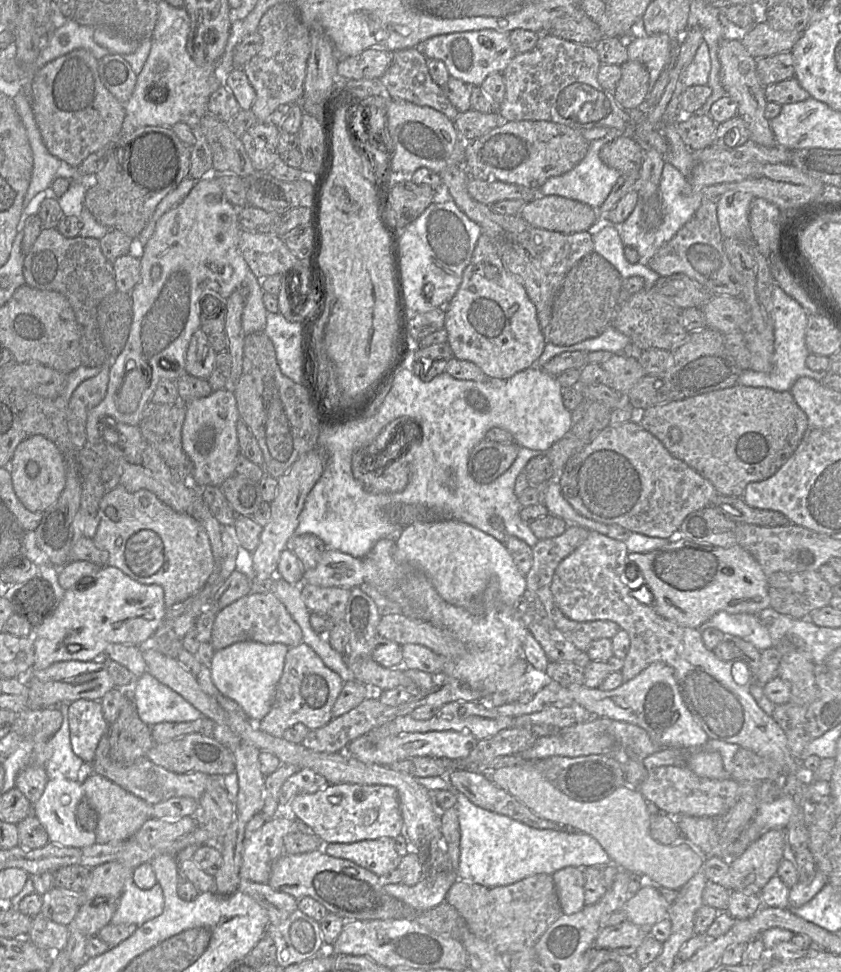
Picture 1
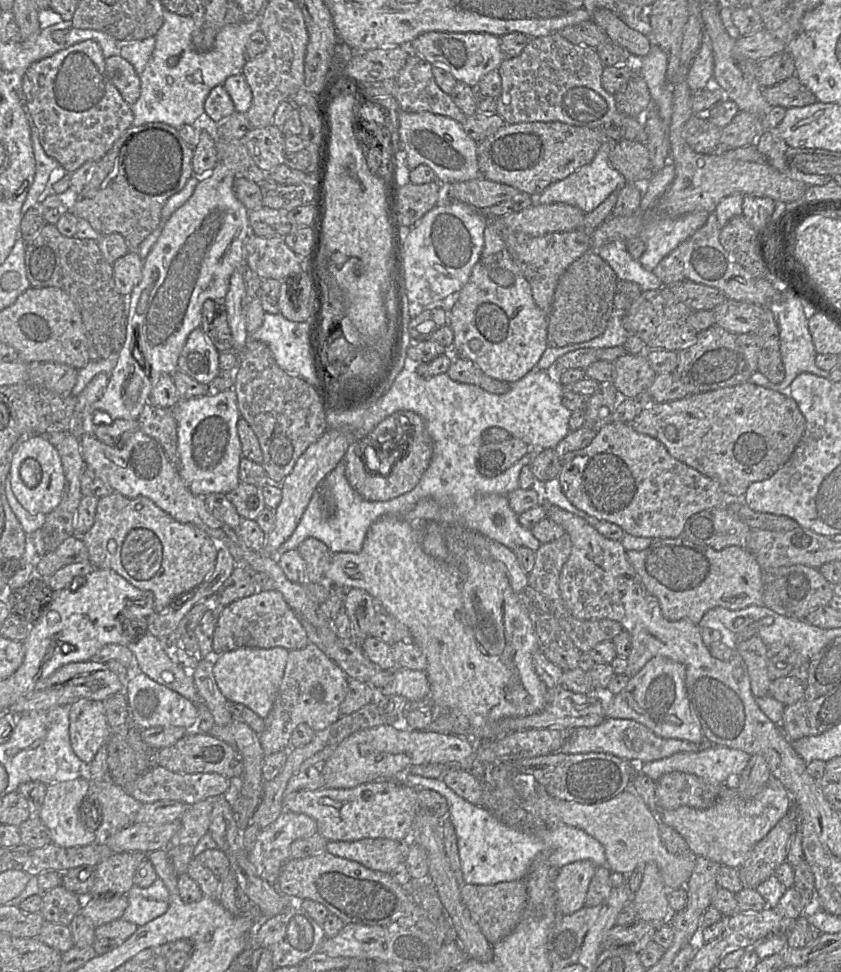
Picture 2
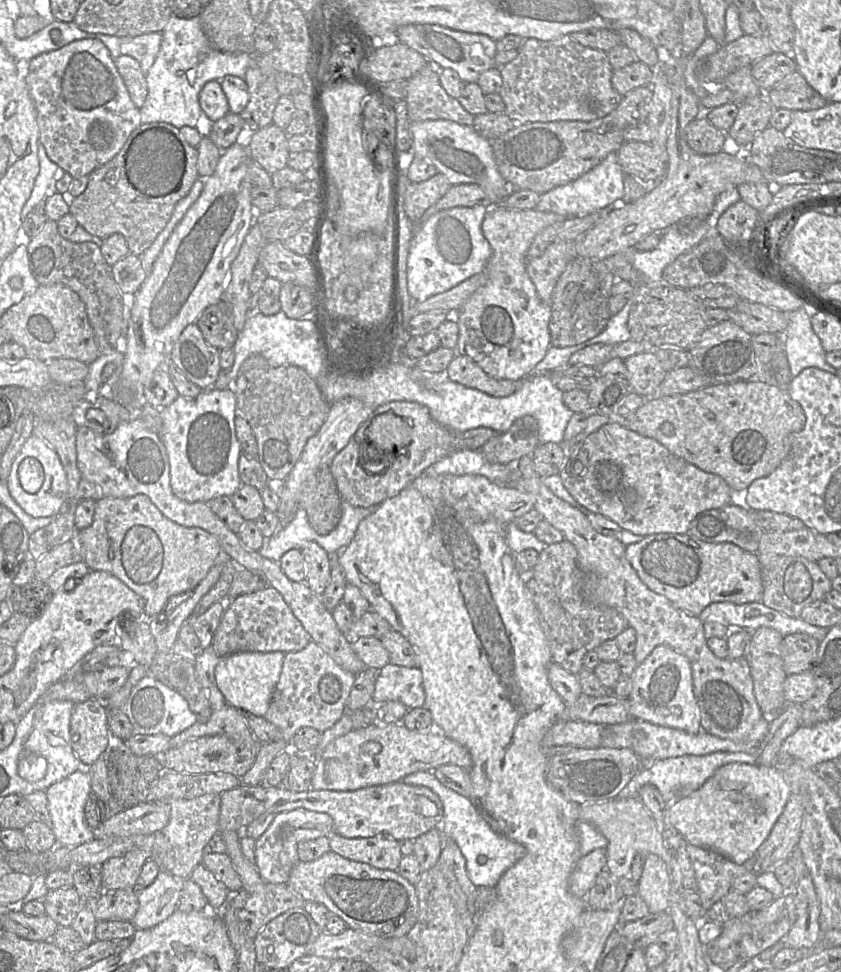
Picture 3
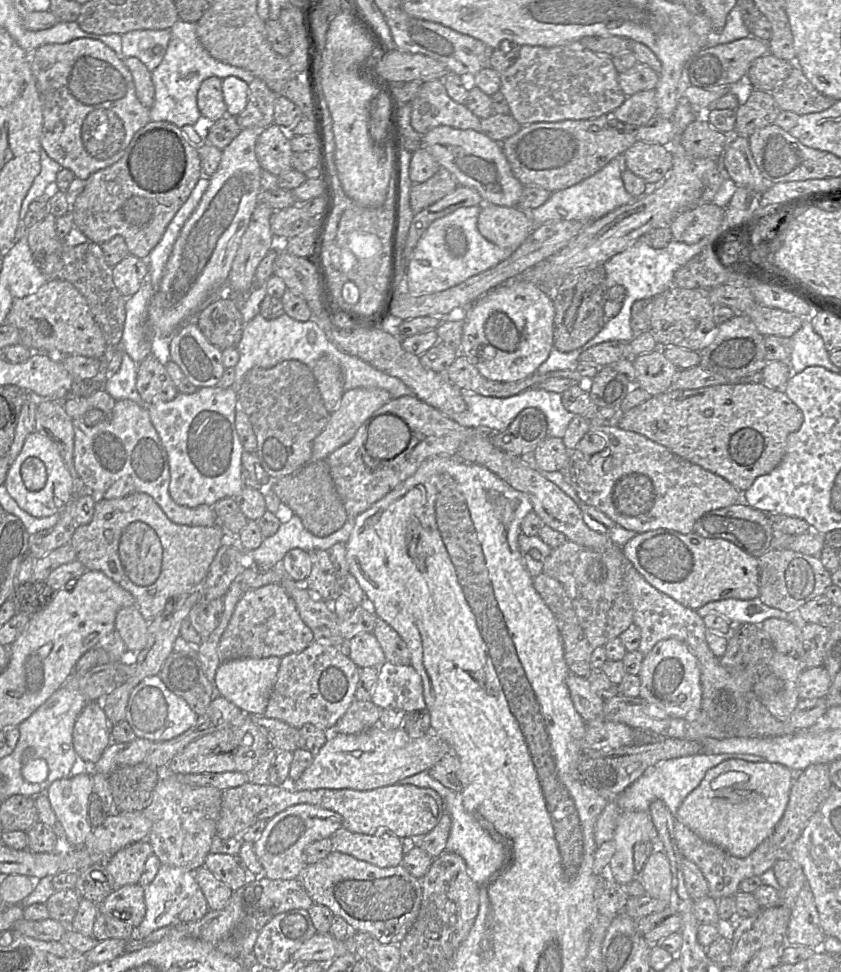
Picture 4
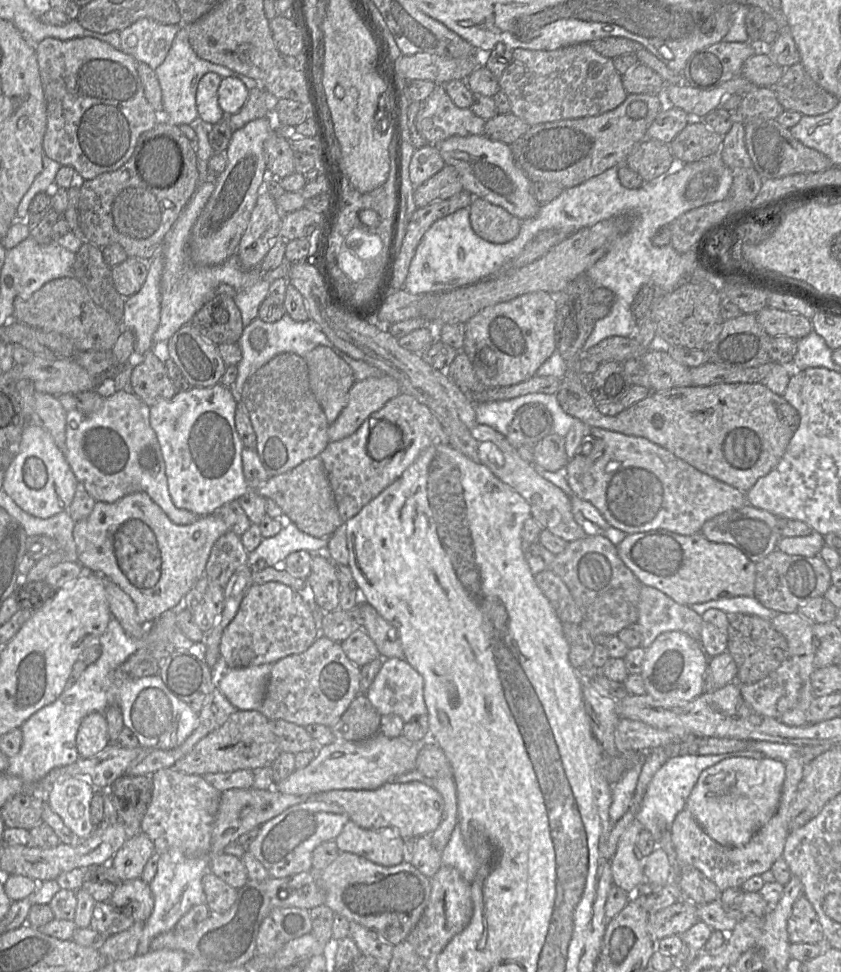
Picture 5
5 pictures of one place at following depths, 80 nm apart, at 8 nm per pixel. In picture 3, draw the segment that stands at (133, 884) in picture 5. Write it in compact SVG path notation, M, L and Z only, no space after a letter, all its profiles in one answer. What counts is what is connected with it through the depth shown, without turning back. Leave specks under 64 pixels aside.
M136 888L104 891L95 901L86 903L91 904L97 921L131 921L139 907Z

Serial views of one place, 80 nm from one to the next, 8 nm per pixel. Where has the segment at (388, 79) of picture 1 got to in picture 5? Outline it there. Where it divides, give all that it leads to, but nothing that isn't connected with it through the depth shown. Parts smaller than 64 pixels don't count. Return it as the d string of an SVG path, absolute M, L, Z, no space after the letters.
M437 84L433 92L421 101L416 116L416 127L429 145L439 145L451 136L484 135L486 120L477 116L470 108L457 107L448 96L445 84Z

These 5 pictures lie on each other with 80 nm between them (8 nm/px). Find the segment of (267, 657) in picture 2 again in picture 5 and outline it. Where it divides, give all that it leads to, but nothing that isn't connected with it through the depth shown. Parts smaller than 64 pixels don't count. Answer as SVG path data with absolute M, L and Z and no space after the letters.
M273 664L247 668L227 668L217 676L217 687L241 711L258 710L262 706Z

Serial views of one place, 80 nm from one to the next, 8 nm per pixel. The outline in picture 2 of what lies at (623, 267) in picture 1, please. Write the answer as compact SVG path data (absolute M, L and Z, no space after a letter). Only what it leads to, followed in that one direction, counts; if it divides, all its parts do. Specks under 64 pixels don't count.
M615 240L596 251L610 265L620 281L635 282L640 286L641 291L662 287L662 282L653 272L646 270L639 261L630 256L627 242Z

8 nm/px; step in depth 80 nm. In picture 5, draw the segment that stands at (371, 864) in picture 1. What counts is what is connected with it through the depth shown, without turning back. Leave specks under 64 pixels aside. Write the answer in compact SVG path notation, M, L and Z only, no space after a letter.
M350 820L334 841L341 852L356 854L382 866L406 861L402 837L389 831L364 829Z

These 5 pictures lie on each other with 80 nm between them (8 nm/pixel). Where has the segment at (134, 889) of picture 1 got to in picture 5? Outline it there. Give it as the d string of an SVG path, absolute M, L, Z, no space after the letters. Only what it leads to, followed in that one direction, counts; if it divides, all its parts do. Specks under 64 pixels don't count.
M170 850L160 855L157 873L149 883L154 897L154 908L145 921L136 955L148 953L150 944L156 936L174 929L180 918L193 906L206 903L202 878L210 871L210 858L210 854L199 858L187 858L179 850Z

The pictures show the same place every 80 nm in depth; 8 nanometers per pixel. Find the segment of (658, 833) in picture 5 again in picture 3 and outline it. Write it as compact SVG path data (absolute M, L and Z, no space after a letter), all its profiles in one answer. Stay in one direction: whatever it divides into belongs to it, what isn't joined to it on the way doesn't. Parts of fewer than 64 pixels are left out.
M718 751L706 755L683 755L651 762L650 764L645 764L615 798L639 797L640 789L649 784L655 786L660 791L668 805L674 804L699 789L718 768L736 762L757 764L757 756L744 752Z

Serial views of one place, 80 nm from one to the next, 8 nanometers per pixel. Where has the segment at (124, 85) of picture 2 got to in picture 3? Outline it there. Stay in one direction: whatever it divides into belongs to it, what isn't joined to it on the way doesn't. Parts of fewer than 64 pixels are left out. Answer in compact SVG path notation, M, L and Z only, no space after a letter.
M126 55L115 58L114 63L131 100L136 107L142 107L148 95L148 86L146 75L142 72L140 64L133 57Z

